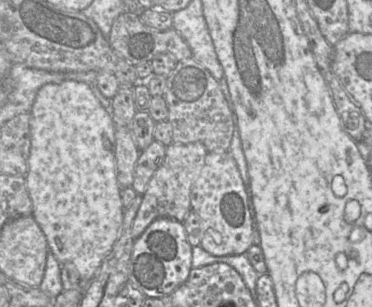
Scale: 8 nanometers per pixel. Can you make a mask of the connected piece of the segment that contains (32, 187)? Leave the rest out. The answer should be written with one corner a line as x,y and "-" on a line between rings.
66,80
61,83
47,83
37,92
30,111
31,146
28,159
28,172
25,175
27,190
32,200
32,216
46,236
49,250
52,251
60,264
73,263
83,282
90,282
97,274
103,260
112,251
123,223
124,207
121,200
121,190
116,175
116,141
115,123
112,115
100,104
91,90
84,82

